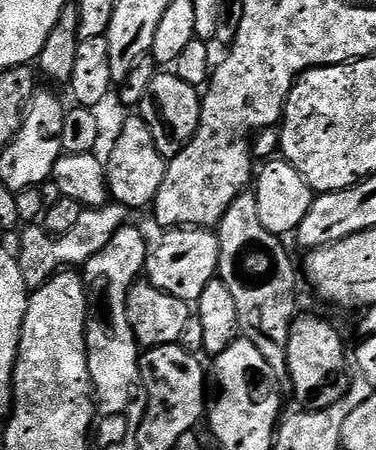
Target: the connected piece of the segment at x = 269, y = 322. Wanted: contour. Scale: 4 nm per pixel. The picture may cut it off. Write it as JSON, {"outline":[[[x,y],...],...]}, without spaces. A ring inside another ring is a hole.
{"outline":[[[246,190],[242,194],[238,194],[238,198],[234,198],[234,202],[230,202],[230,210],[226,210],[226,214],[220,219],[215,234],[218,238],[218,278],[230,290],[230,295],[234,298],[234,307],[238,310],[239,335],[248,340],[254,346],[254,350],[258,350],[258,354],[262,354],[264,360],[269,362],[275,362],[275,360],[287,361],[288,339],[290,338],[292,321],[298,315],[298,309],[296,309],[296,272],[298,276],[298,268],[297,265],[296,268],[292,265],[292,260],[288,257],[287,250],[284,249],[285,241],[279,236],[270,234],[270,230],[266,230],[266,226],[262,226],[262,218],[258,218],[258,202],[256,201],[255,191]]]}

